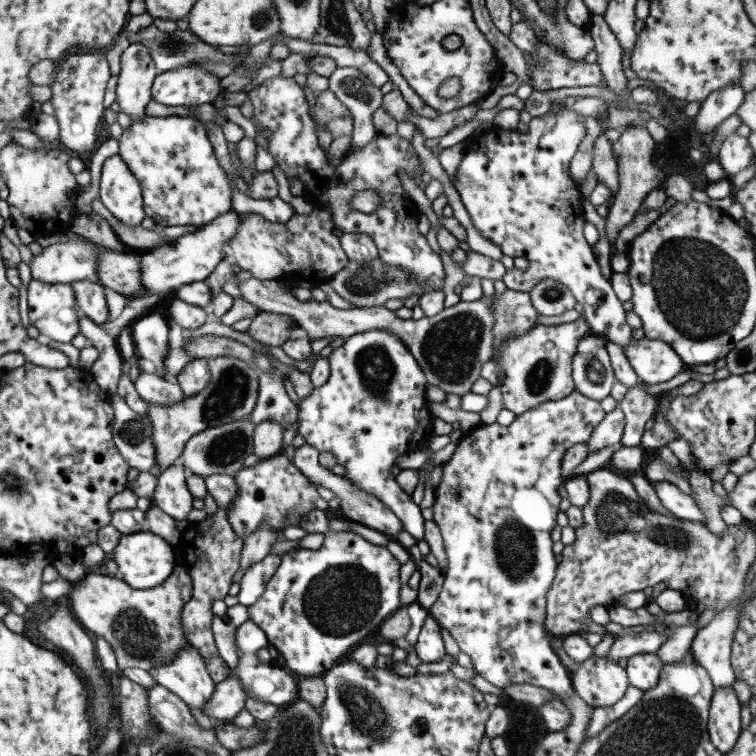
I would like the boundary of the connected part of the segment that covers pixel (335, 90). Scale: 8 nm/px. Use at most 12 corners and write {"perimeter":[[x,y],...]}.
{"perimeter":[[343,64],[328,76],[331,91],[352,116],[350,150],[377,133],[379,84]]}

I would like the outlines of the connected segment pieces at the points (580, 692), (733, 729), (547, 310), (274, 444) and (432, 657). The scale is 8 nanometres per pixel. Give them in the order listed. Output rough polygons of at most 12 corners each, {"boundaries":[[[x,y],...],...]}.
{"boundaries":[[[593,654],[570,681],[591,708],[615,704],[629,685],[617,662]],[[731,686],[714,690],[706,728],[722,754],[741,731]],[[545,278],[529,291],[541,316],[559,316],[576,300],[563,284]],[[271,420],[254,426],[252,453],[260,460],[281,452],[284,427]],[[428,614],[414,644],[421,663],[446,654],[440,626]]]}

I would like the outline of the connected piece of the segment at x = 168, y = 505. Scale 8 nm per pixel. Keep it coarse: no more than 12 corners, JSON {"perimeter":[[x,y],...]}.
{"perimeter":[[182,466],[156,475],[152,506],[173,521],[192,509]]}

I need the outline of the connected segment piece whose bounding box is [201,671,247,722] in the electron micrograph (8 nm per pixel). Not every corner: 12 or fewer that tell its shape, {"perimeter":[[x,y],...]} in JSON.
{"perimeter":[[233,676],[214,683],[201,712],[230,722],[247,695]]}

